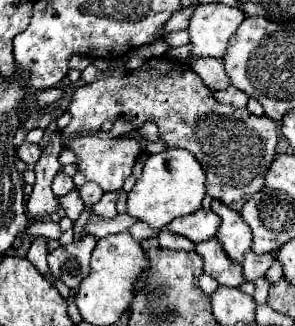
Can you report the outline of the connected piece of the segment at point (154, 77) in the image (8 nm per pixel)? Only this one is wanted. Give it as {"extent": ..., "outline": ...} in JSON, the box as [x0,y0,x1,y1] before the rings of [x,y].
{"extent":[60,55,278,211],"outline":[[[164,55],[148,59],[140,69],[132,71],[130,75],[110,77],[110,79],[102,79],[102,81],[78,87],[68,111],[72,113],[72,121],[66,129],[60,131],[60,135],[66,141],[76,139],[80,133],[96,133],[96,131],[100,131],[100,127],[106,119],[116,121],[118,115],[130,117],[136,127],[140,127],[146,119],[154,121],[160,127],[160,139],[164,139],[168,147],[184,147],[200,161],[200,165],[206,171],[208,195],[212,199],[218,199],[232,211],[242,211],[242,205],[264,187],[264,175],[268,173],[268,169],[274,161],[274,149],[276,149],[276,139],[278,139],[276,121],[272,121],[268,117],[250,115],[250,111],[246,107],[240,109],[234,105],[218,103],[212,97],[210,89],[204,87],[200,77],[194,75],[188,65],[178,65],[176,59],[164,57]]]}

